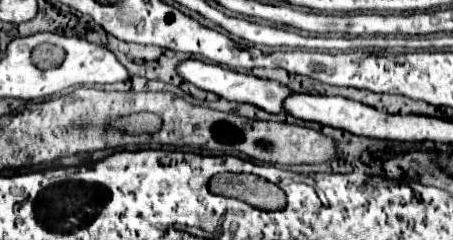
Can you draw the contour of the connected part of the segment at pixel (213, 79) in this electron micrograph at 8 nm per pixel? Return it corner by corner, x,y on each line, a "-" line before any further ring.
185,60
177,66
177,74
201,88
201,90
207,90
207,92
213,92
217,94
219,98
225,98
225,100
231,100
231,102
249,102
253,106
259,106
263,108
265,112
271,112
271,114
279,114
281,112
281,102
285,100
285,94
291,94
291,90
279,82
271,82
271,80
261,80
261,78
253,78
253,76
247,76
247,74
239,74
239,72
233,72
229,68
221,68
217,64
207,64
207,62
201,62
201,60

